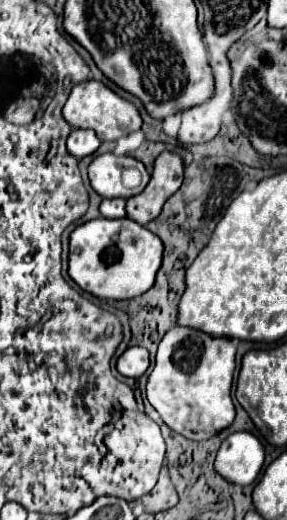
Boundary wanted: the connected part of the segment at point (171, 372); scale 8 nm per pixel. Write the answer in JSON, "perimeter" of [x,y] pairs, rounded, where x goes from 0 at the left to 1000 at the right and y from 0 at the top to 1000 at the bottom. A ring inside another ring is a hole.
{"perimeter":[[[610,625],[554,660],[547,702],[512,733],[512,767],[603,829],[672,848],[714,848],[819,806],[805,771],[812,710],[812,656],[791,656],[791,648],[721,648],[721,640],[679,640],[679,633]]]}

